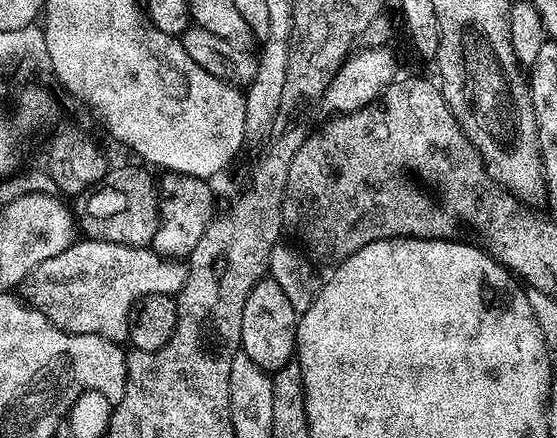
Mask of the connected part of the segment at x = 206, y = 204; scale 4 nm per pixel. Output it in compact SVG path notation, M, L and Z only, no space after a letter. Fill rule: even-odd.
M164 172L158 178L158 225L150 246L156 253L168 258L179 259L192 253L202 240L202 232L214 217L212 210L212 190L203 178L189 174Z

